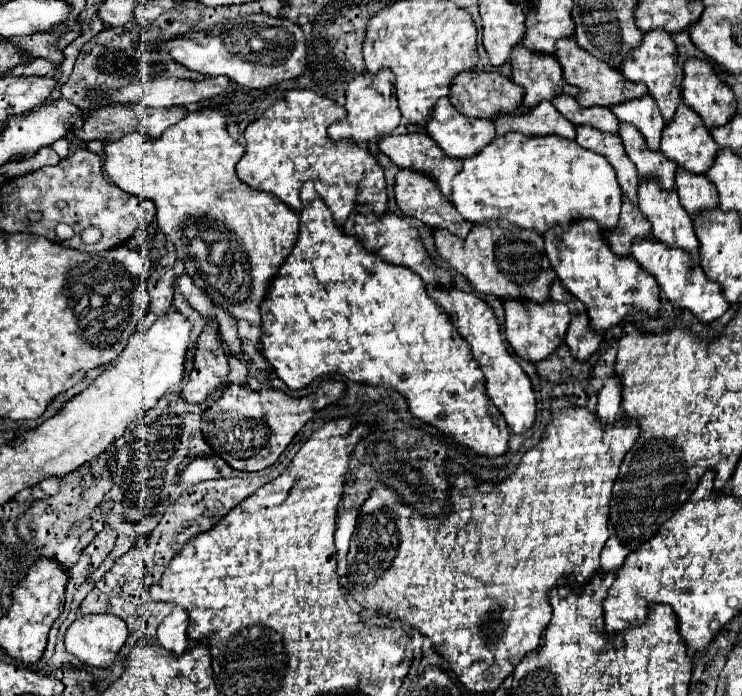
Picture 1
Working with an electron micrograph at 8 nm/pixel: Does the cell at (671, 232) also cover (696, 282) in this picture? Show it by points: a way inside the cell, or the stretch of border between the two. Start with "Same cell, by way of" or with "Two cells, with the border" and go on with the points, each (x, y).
Two cells, with the border (653, 238), (657, 240), (657, 242), (664, 244), (664, 247), (679, 247), (688, 255), (698, 255)

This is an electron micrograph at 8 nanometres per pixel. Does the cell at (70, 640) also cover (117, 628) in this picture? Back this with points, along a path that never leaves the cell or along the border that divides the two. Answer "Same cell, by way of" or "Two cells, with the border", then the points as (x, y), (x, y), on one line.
Same cell, by way of (94, 625)

